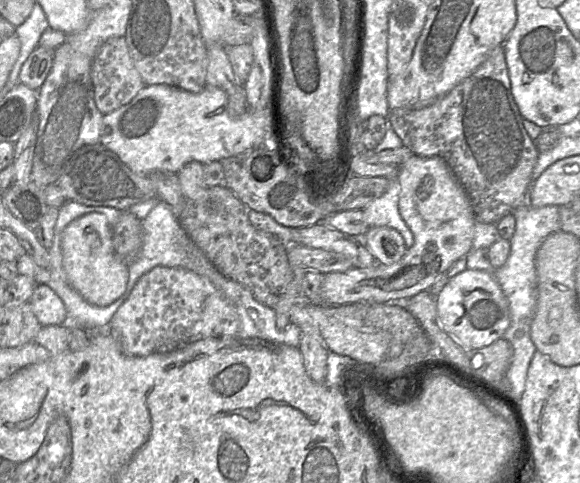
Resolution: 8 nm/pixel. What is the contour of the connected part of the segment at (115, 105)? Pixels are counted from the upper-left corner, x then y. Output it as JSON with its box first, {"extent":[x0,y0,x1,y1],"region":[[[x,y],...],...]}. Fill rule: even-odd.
{"extent":[91,36,146,115],"region":[[[124,36],[113,37],[103,43],[92,62],[91,78],[95,104],[103,115],[128,104],[146,86],[135,68]]]}

